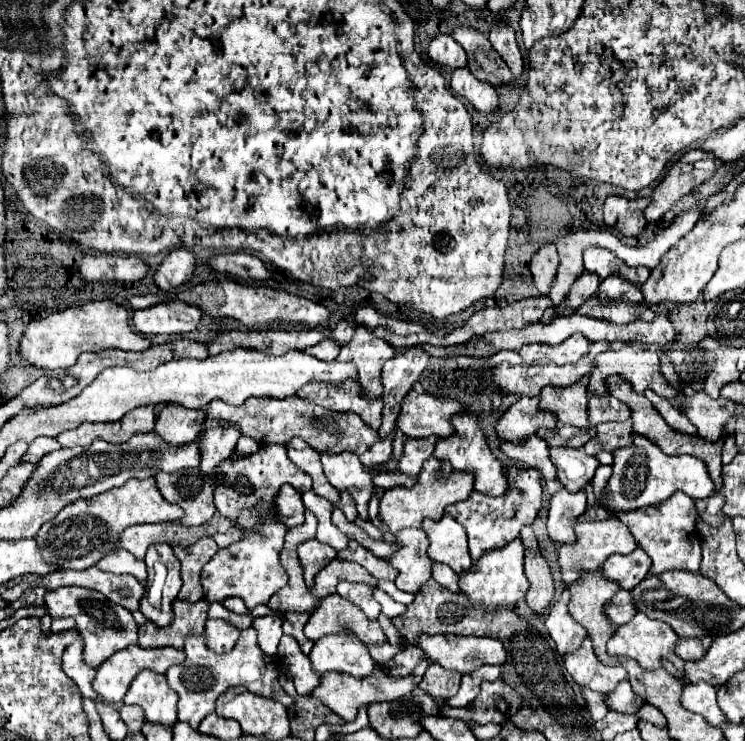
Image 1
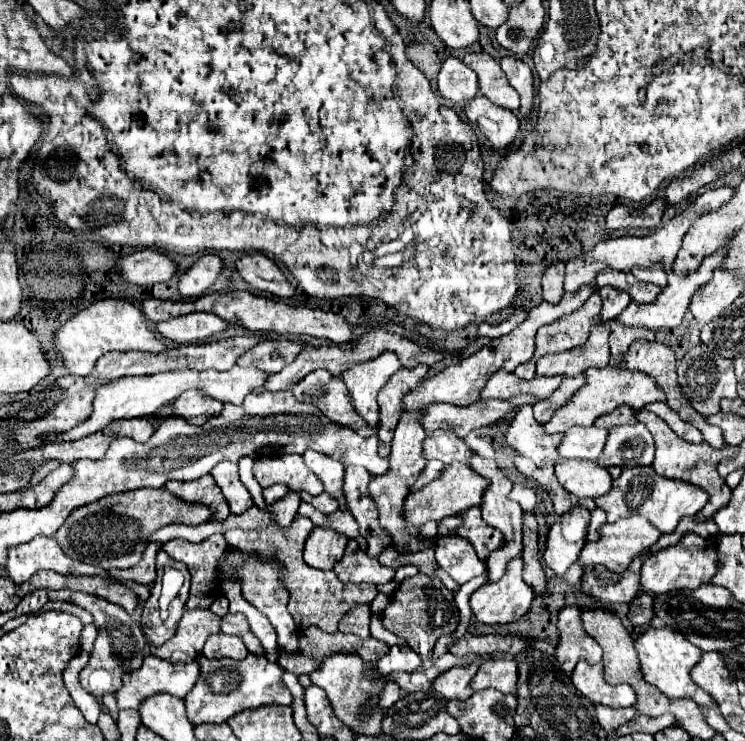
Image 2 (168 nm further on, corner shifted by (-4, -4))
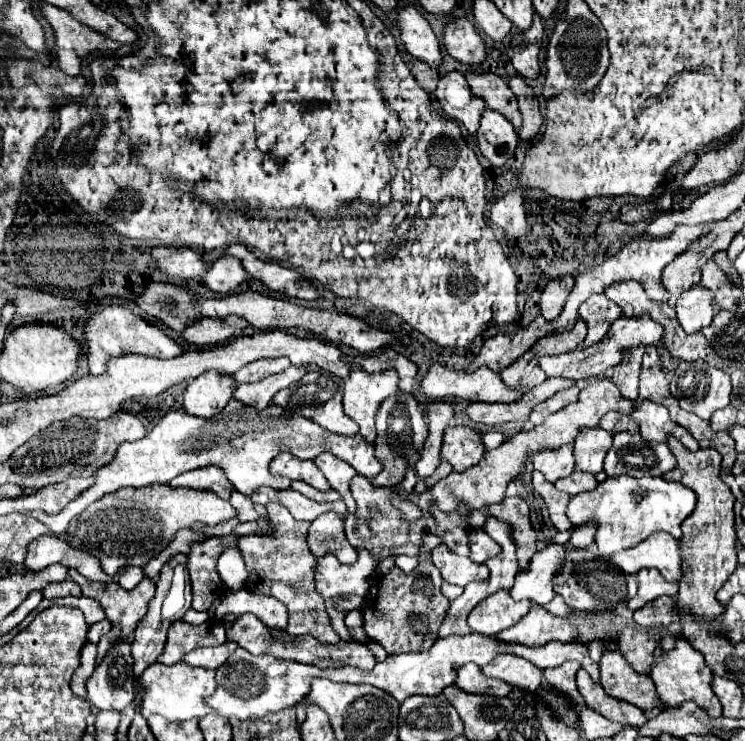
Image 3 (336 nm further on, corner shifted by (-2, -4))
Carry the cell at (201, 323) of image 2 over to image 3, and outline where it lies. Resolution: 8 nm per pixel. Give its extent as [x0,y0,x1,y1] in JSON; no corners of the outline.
[180,315,250,347]

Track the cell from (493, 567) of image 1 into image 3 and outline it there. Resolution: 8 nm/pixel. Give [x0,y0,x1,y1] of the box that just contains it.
[468,589,530,635]

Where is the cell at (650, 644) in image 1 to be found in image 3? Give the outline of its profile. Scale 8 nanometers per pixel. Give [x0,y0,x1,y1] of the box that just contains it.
[650,635,722,717]

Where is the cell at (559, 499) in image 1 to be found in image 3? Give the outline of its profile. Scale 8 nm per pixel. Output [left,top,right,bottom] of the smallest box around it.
[510,543,568,605]

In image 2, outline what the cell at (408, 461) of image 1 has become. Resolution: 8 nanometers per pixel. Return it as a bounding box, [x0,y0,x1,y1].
[424,429,472,465]

